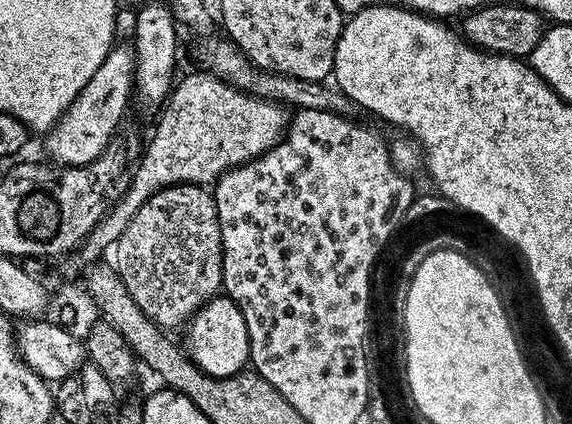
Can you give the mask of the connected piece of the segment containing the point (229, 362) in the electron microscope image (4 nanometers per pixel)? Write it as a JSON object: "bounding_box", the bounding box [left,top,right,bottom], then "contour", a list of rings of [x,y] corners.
{"bounding_box":[183,295,250,377],"contour":[[[224,295],[212,297],[195,314],[184,333],[183,345],[188,357],[198,368],[213,377],[234,376],[250,364],[247,323],[243,319],[243,311],[239,311],[239,307],[230,297]]]}

